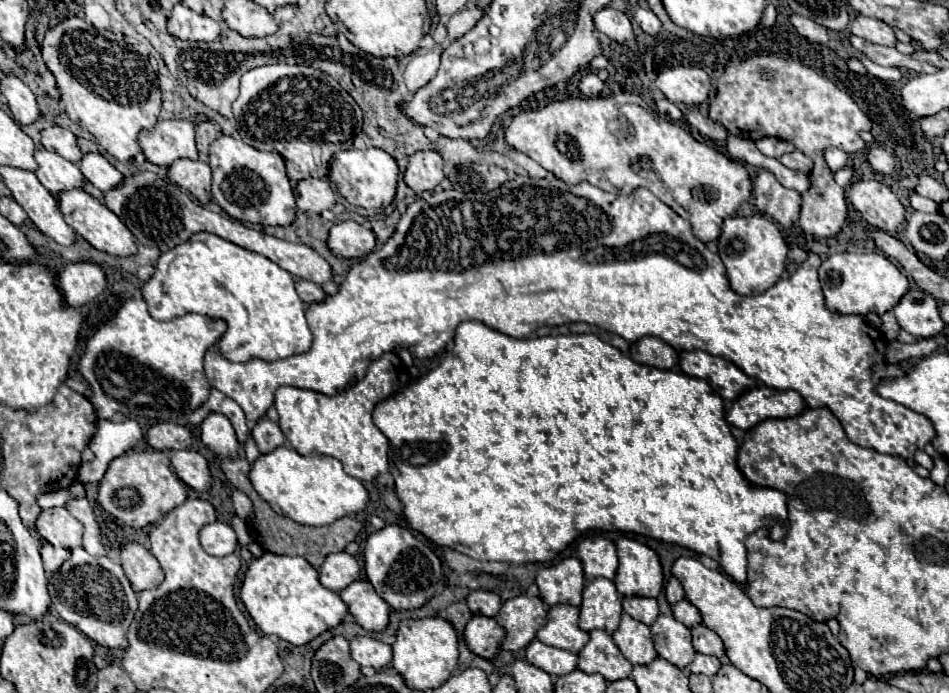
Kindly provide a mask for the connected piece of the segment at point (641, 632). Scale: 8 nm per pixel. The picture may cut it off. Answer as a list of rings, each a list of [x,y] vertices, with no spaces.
[[[622,614],[620,626],[612,634],[612,640],[620,648],[624,658],[634,666],[636,664],[650,664],[652,660],[658,658],[654,644],[652,644],[650,628],[638,620],[630,618],[628,614]]]

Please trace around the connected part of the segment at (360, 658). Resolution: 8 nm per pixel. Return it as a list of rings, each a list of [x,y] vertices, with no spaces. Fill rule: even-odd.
[[[358,636],[350,642],[350,654],[360,666],[372,666],[376,670],[384,668],[392,660],[392,646],[376,640]]]

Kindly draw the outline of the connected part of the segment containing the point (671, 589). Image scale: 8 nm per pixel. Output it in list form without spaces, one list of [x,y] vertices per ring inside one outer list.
[[[670,578],[668,584],[666,584],[666,600],[670,606],[674,606],[678,600],[684,598],[684,590],[682,590],[682,584],[676,580],[676,578]]]

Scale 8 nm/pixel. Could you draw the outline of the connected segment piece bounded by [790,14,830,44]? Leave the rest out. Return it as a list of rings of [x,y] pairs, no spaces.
[[[790,14],[790,22],[792,22],[792,26],[798,30],[800,36],[804,36],[804,38],[808,38],[808,40],[812,40],[812,42],[822,42],[822,44],[826,44],[828,38],[830,38],[826,28],[822,28],[820,24],[812,22],[812,20],[806,18],[806,16]]]

